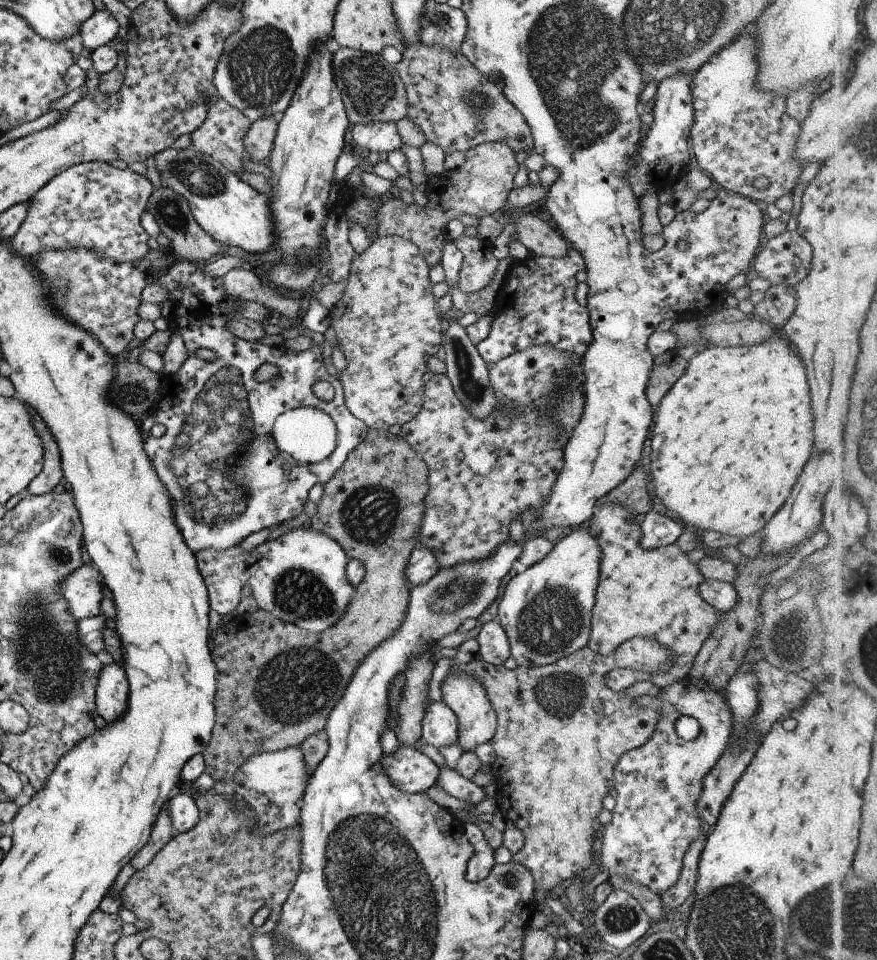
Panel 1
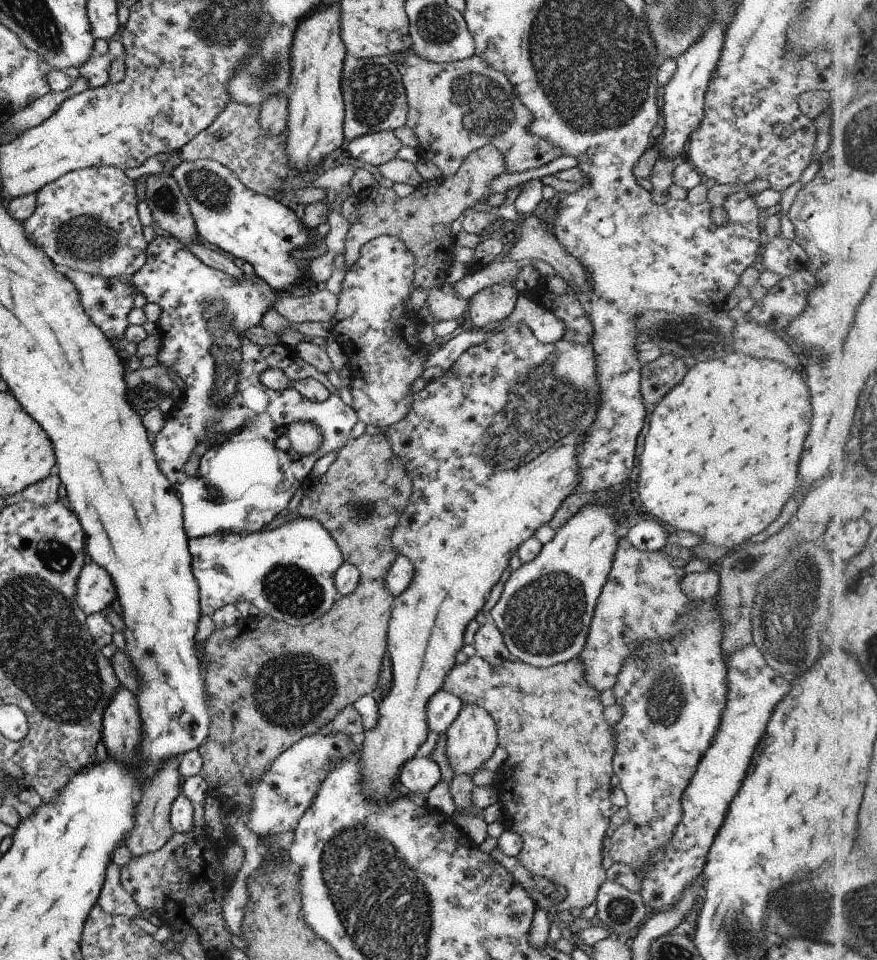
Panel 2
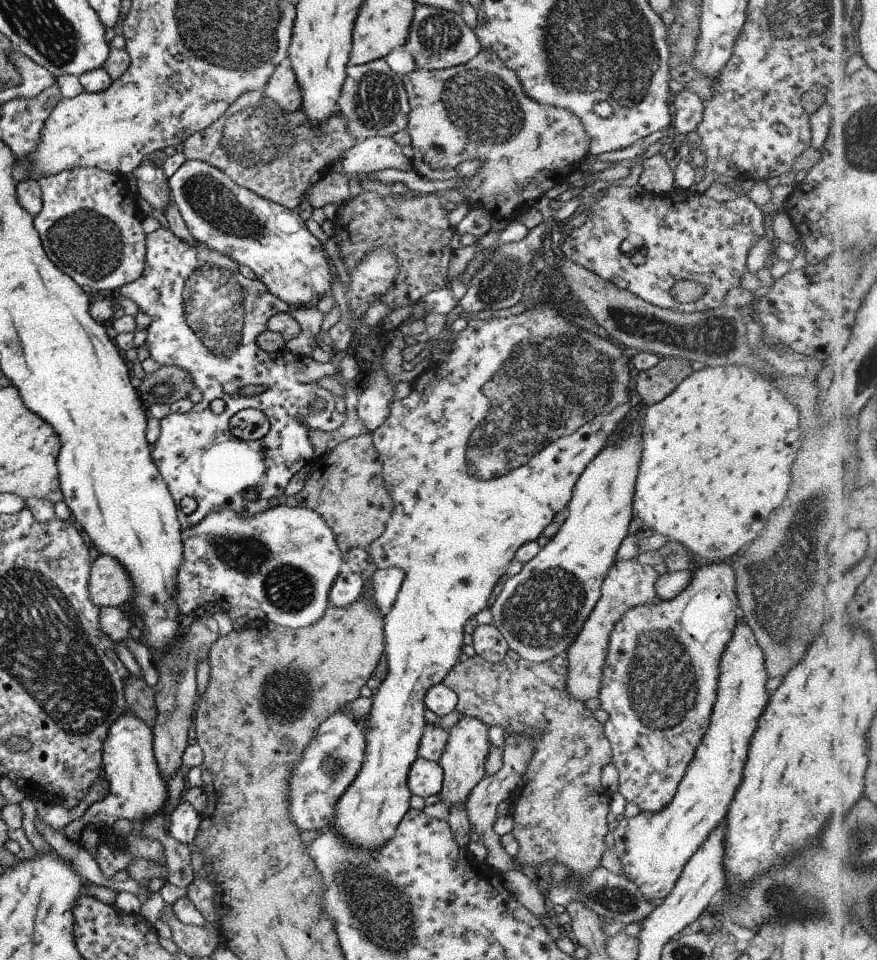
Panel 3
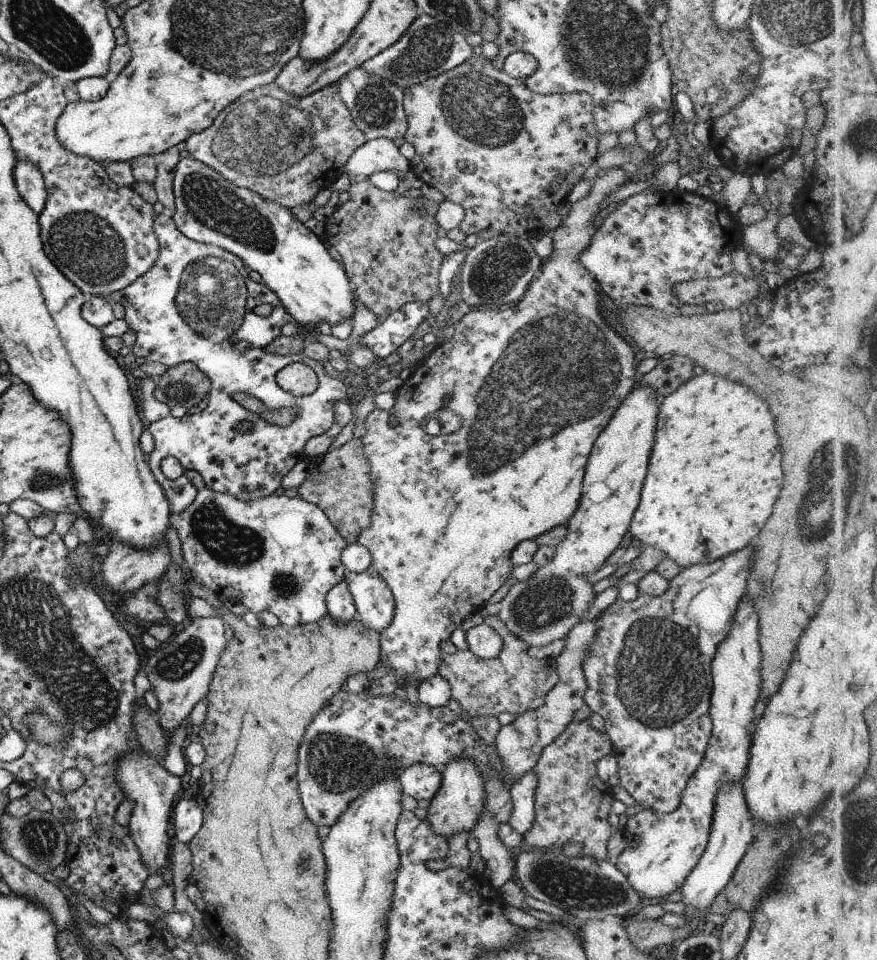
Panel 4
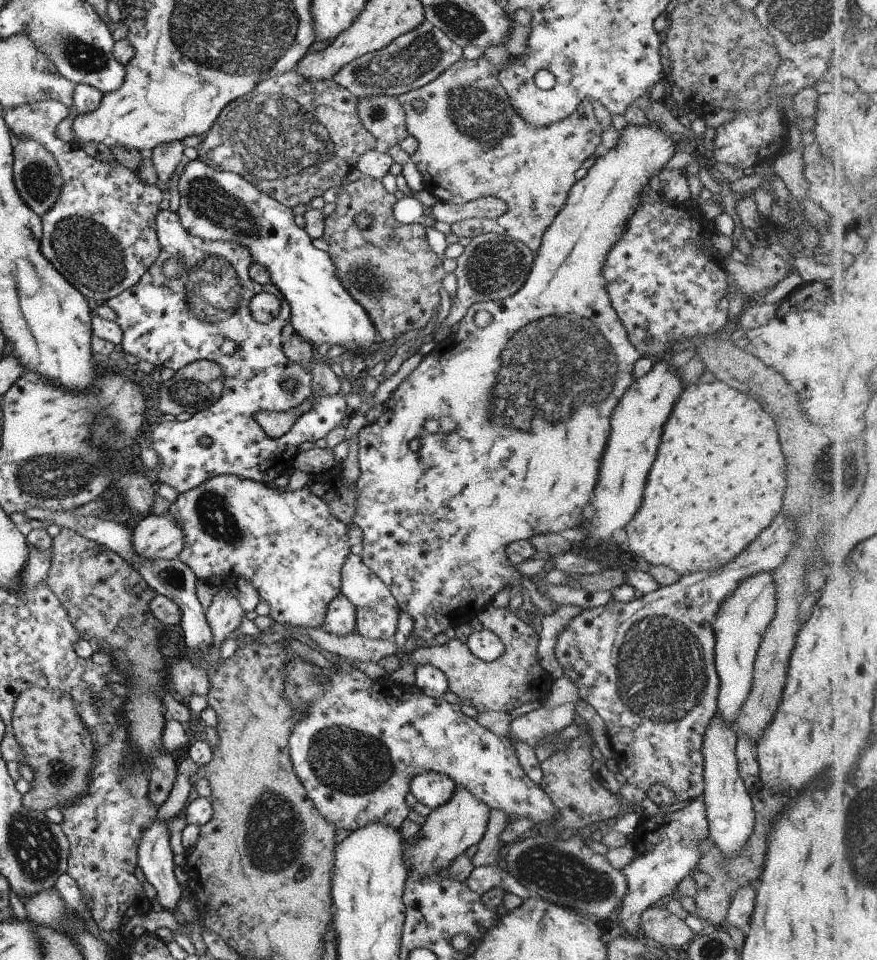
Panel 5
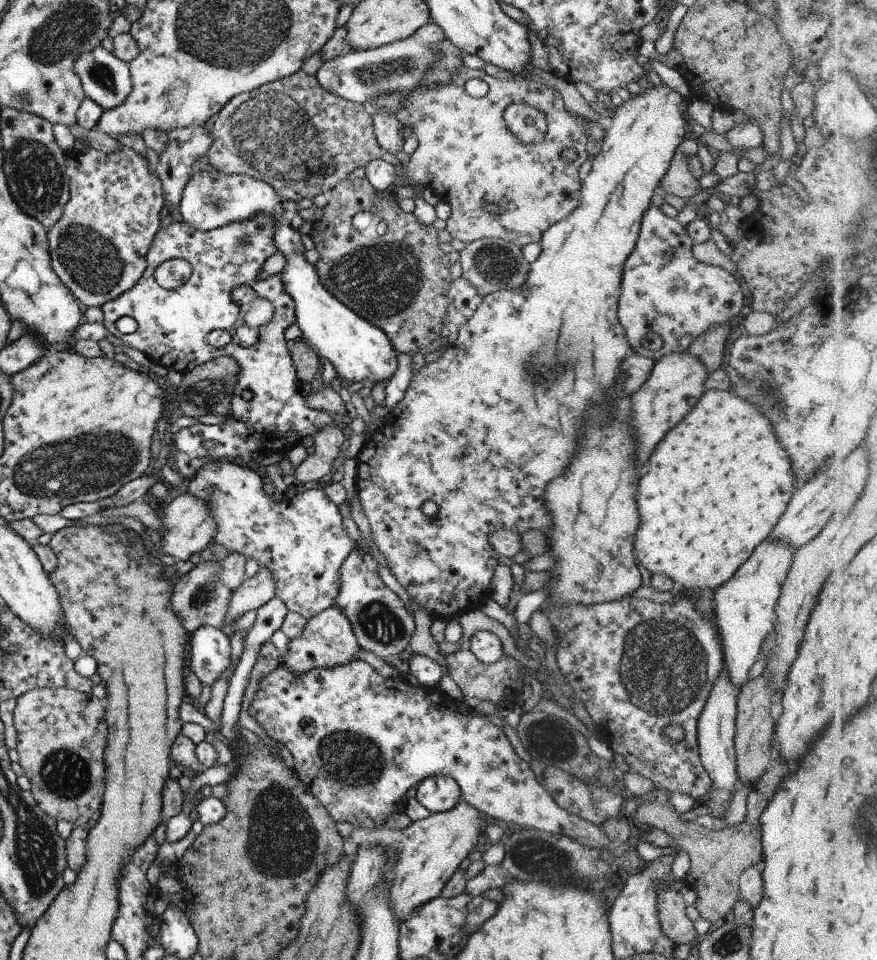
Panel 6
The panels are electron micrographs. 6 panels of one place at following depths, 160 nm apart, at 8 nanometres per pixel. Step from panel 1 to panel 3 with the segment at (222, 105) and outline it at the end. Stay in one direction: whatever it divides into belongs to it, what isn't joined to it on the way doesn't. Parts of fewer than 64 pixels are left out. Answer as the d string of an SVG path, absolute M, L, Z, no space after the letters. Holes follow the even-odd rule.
M263 90L245 91L240 94L217 120L207 128L194 132L181 144L180 150L185 160L198 160L214 166L225 173L235 184L254 192L257 196L272 200L285 208L296 209L300 204L301 196L321 177L336 166L345 151L359 143L349 134L345 117L337 111L331 113L324 121L311 123L301 108L291 114L283 110L273 99L265 96Z

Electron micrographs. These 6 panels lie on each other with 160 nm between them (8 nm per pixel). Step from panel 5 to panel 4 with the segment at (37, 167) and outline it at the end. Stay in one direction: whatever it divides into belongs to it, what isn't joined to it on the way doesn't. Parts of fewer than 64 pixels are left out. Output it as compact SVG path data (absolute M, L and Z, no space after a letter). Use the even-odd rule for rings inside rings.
M18 160L13 167L15 188L25 204L39 214L44 207L48 192L46 191L42 172L28 160Z

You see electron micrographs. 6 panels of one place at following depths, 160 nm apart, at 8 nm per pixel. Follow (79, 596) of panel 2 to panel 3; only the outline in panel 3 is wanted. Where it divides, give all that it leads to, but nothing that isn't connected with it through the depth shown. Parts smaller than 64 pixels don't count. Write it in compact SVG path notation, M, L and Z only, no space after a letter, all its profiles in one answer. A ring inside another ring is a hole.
M99 555L90 563L87 588L90 601L99 608L119 607L134 597L129 573L109 555Z

